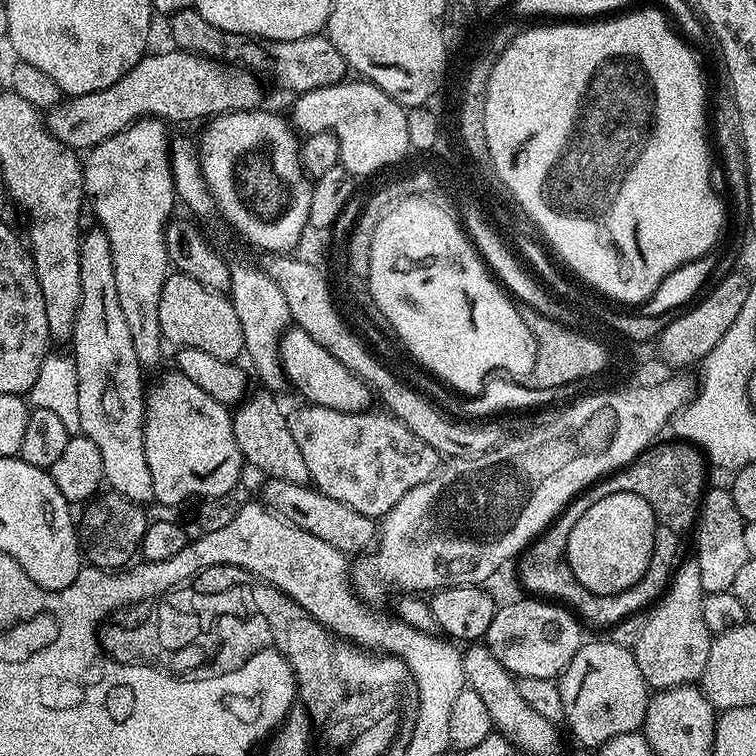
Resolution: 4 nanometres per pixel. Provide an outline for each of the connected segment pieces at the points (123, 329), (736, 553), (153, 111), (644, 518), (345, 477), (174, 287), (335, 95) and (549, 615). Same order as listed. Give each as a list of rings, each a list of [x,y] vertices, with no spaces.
[[[98,226],[85,231],[80,237],[80,265],[82,266],[82,302],[74,322],[70,355],[78,370],[78,422],[80,432],[98,446],[102,454],[104,484],[122,498],[141,506],[153,503],[154,482],[150,478],[150,466],[146,466],[144,449],[144,384],[145,369],[134,354],[134,341],[130,339],[130,326],[126,326],[126,314],[118,303],[118,289],[114,286],[114,258],[110,254],[110,238]]]
[[[727,487],[710,488],[703,493],[700,514],[694,525],[694,533],[696,532],[694,559],[698,562],[698,571],[702,577],[705,593],[727,592],[731,589],[738,570],[742,570],[742,566],[746,566],[750,558],[744,537],[746,521],[742,518],[742,514],[738,514],[738,506],[734,506],[734,498]]]
[[[171,51],[145,54],[130,71],[118,78],[118,82],[114,82],[114,86],[106,86],[106,90],[94,90],[90,94],[61,99],[56,107],[47,109],[46,112],[46,123],[52,136],[68,148],[91,150],[106,142],[106,138],[126,130],[136,120],[155,118],[175,126],[184,124],[187,120],[203,121],[205,118],[221,116],[224,112],[250,112],[259,105],[256,103],[260,100],[261,81],[247,68],[229,66],[206,56],[195,56],[193,52]]]
[[[636,492],[600,496],[586,514],[574,522],[568,535],[568,565],[586,590],[599,596],[624,592],[646,574],[654,550],[658,521],[650,502]]]
[[[305,403],[303,407],[297,412],[289,411],[287,418],[290,434],[294,437],[294,443],[298,445],[298,451],[302,453],[306,470],[310,470],[311,483],[322,494],[330,494],[330,498],[346,502],[346,506],[358,510],[358,514],[382,518],[390,509],[398,506],[398,501],[405,494],[410,494],[414,486],[426,482],[426,478],[433,476],[442,463],[439,452],[426,446],[426,442],[422,442],[418,434],[414,434],[397,416],[387,411],[339,412],[310,403]]]
[[[173,271],[166,278],[158,302],[158,322],[161,337],[167,343],[169,340],[176,344],[177,349],[206,350],[206,354],[214,354],[214,358],[231,361],[244,352],[242,322],[238,322],[238,314],[234,314],[231,299],[223,292],[202,286],[202,282],[194,282],[194,278],[184,272]]]
[[[345,78],[334,86],[322,86],[318,90],[301,92],[295,97],[292,104],[291,123],[297,133],[307,134],[317,130],[333,132],[338,138],[340,147],[339,167],[344,168],[349,174],[359,177],[375,177],[383,173],[391,164],[396,164],[407,152],[410,152],[408,135],[406,134],[406,114],[408,109],[402,107],[386,90],[382,90],[376,84],[363,78]]]
[[[544,598],[524,599],[528,600],[501,603],[497,607],[494,622],[490,622],[490,630],[486,630],[483,643],[488,645],[490,654],[494,654],[494,658],[498,658],[498,662],[513,677],[556,680],[566,666],[570,666],[570,658],[578,654],[582,643],[581,621],[559,603]]]

